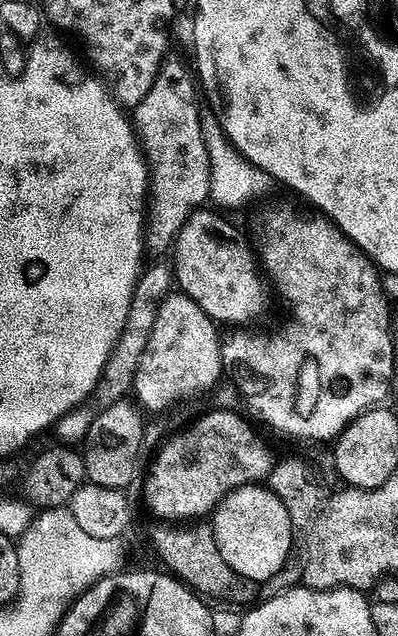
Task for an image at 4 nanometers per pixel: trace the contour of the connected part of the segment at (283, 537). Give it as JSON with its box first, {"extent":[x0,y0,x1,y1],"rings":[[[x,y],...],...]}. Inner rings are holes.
{"extent":[211,485,293,585],"rings":[[[265,485],[236,487],[230,491],[213,508],[211,526],[223,561],[254,585],[260,585],[264,579],[273,581],[293,549],[291,518],[276,493]]]}

